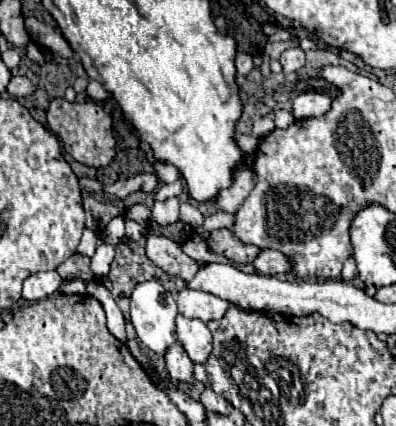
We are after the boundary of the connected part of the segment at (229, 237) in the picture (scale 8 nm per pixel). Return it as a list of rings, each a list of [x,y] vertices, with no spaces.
[[[220,228],[220,230],[210,232],[210,236],[206,238],[206,244],[210,246],[210,250],[214,254],[222,254],[236,264],[248,264],[260,254],[260,250],[256,246],[242,244],[228,228]]]

